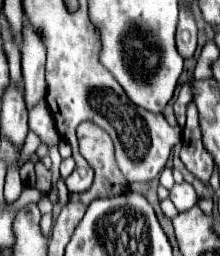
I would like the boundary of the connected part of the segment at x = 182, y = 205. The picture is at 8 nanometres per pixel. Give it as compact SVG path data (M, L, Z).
M182 183L182 185L174 185L170 189L170 199L172 203L176 205L176 209L182 213L182 211L188 211L192 209L196 203L198 203L198 195L194 191L194 187L190 183Z

